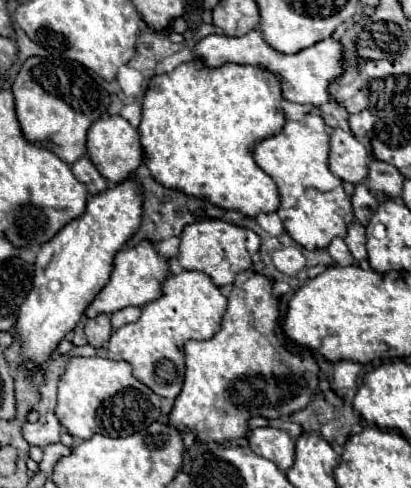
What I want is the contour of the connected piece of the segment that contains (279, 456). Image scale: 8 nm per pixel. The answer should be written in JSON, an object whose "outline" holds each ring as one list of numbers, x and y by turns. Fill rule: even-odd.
{"outline":[[271,426,255,428,255,430,251,430,249,446,259,456,275,462,283,472,287,472,293,466,295,442,291,440,291,436,285,430,277,430]]}

